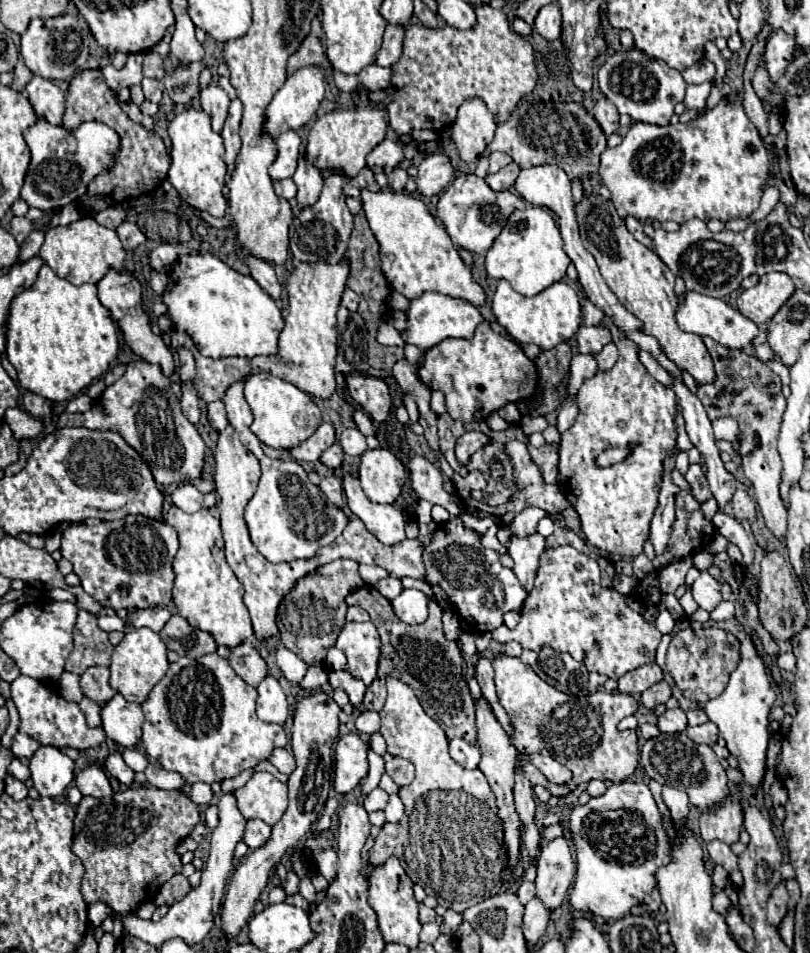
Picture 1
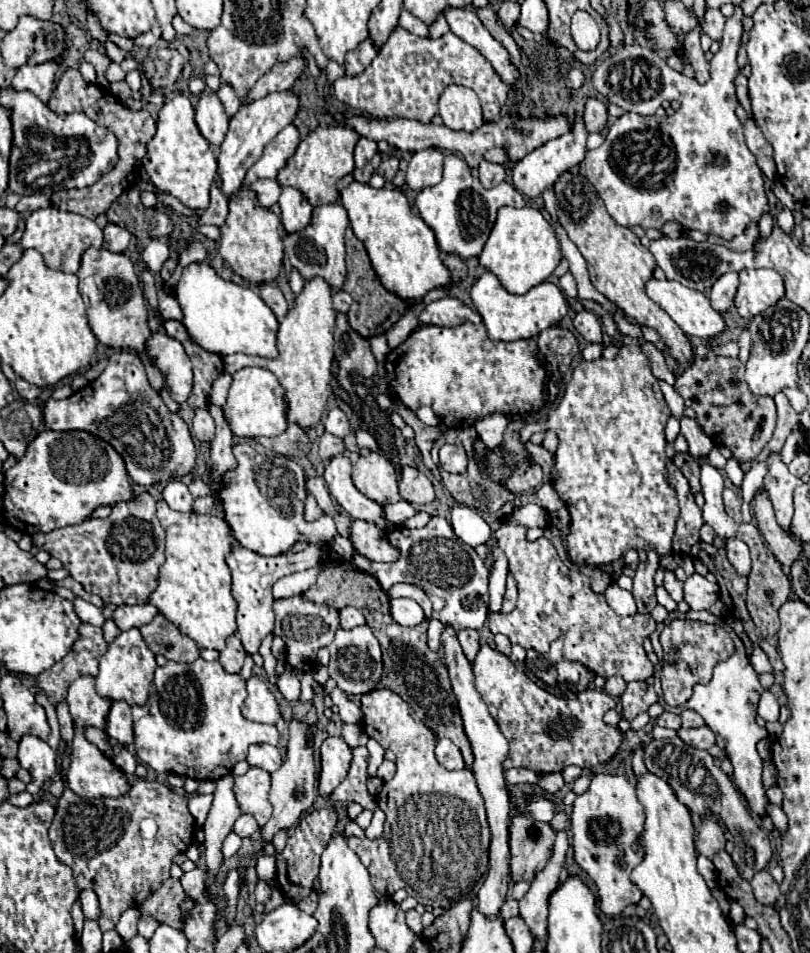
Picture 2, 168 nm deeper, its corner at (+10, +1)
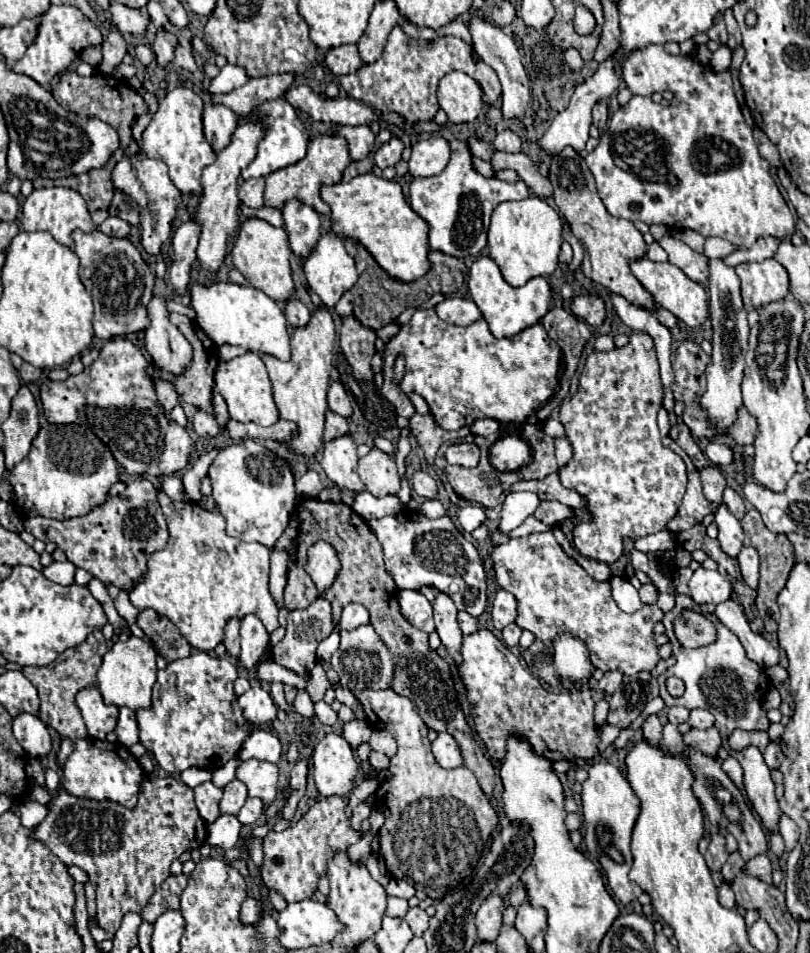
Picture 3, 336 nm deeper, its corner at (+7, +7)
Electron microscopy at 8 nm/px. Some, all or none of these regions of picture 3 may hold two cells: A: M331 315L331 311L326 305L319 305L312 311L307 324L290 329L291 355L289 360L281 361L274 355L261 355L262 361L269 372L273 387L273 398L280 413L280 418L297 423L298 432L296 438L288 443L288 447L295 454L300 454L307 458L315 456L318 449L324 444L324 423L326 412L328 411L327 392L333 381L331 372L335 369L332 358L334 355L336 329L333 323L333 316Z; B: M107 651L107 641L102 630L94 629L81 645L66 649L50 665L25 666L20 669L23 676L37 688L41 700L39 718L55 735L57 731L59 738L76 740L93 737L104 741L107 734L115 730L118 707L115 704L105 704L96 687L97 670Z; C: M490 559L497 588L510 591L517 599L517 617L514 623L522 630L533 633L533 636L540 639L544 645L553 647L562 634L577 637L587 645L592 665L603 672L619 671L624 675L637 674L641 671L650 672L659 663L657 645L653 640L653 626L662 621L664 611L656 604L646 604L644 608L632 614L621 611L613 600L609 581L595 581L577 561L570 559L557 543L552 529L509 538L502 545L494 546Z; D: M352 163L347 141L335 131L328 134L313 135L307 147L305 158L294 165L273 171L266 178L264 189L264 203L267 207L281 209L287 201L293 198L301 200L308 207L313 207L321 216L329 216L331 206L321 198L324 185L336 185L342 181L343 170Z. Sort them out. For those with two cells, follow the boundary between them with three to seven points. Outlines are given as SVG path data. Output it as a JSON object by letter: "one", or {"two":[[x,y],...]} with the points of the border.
{"A":"one","B":{"two":[[95,684],[85,686],[74,696],[74,702],[85,723],[88,736]]},"C":"one","D":"one"}

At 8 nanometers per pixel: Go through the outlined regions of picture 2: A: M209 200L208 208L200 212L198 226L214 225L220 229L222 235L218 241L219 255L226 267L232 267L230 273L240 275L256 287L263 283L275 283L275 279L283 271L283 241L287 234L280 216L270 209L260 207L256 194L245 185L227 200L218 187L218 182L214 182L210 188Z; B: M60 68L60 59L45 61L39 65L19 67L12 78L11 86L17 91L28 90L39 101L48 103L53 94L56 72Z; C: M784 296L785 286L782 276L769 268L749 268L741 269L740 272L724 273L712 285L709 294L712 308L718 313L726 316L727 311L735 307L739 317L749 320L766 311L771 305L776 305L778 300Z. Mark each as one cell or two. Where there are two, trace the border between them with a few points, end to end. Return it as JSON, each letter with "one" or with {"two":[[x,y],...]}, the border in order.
{"A":{"two":[[229,200],[225,220],[218,227]]},"B":"one","C":{"two":[[739,272],[738,285],[733,300],[734,306]]}}

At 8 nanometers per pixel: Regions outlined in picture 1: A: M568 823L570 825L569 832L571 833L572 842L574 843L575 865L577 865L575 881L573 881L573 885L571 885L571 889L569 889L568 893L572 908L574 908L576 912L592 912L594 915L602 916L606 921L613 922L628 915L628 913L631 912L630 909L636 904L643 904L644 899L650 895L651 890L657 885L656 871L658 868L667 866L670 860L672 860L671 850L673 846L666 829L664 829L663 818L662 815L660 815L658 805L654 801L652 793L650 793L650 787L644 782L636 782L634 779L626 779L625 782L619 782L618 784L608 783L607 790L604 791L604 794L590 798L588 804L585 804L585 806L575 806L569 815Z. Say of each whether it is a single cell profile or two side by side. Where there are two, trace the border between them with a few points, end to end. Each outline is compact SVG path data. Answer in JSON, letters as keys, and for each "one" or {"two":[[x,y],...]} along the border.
{"A":"one"}

